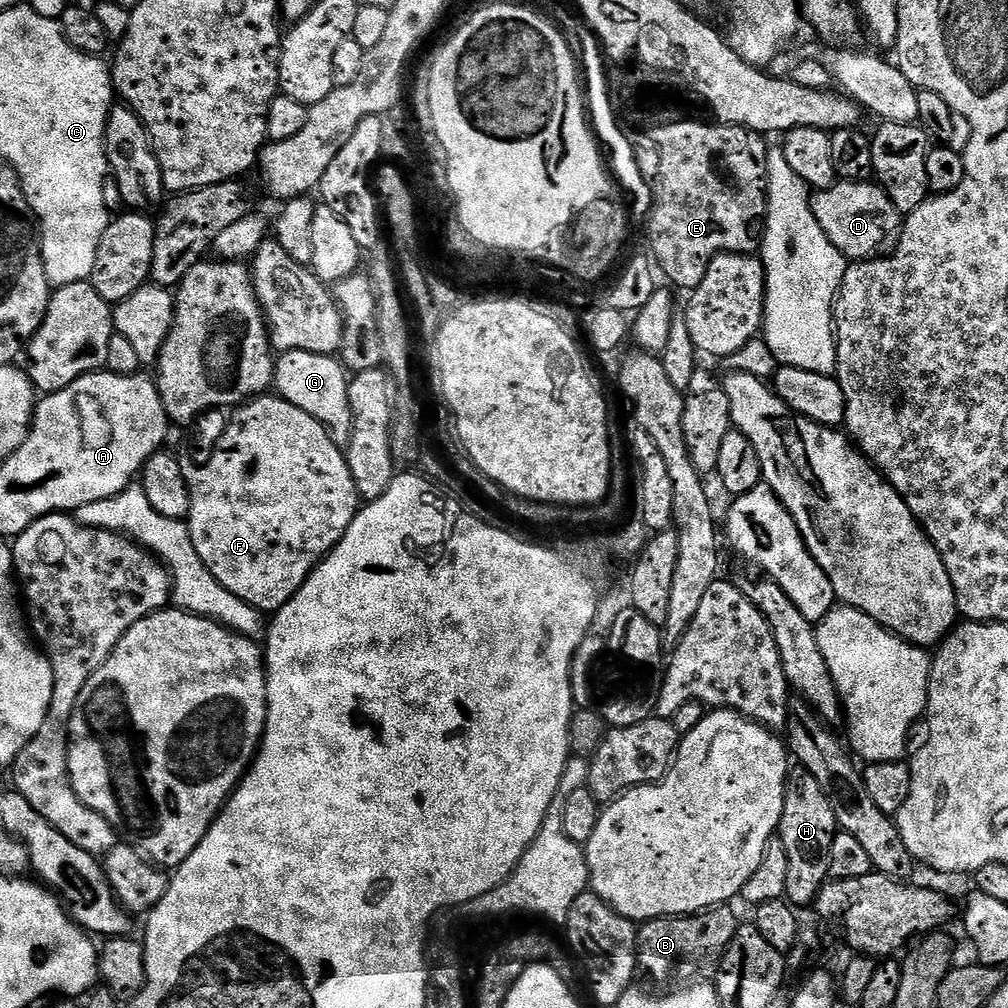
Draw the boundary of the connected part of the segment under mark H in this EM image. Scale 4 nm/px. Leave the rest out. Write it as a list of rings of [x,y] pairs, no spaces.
[[[799,766],[788,773],[788,781],[784,784],[784,809],[778,829],[778,839],[786,846],[786,890],[784,895],[789,904],[801,906],[811,905],[821,888],[829,879],[830,846],[838,831],[834,818],[834,806],[830,806],[830,798],[818,786],[814,774]]]

